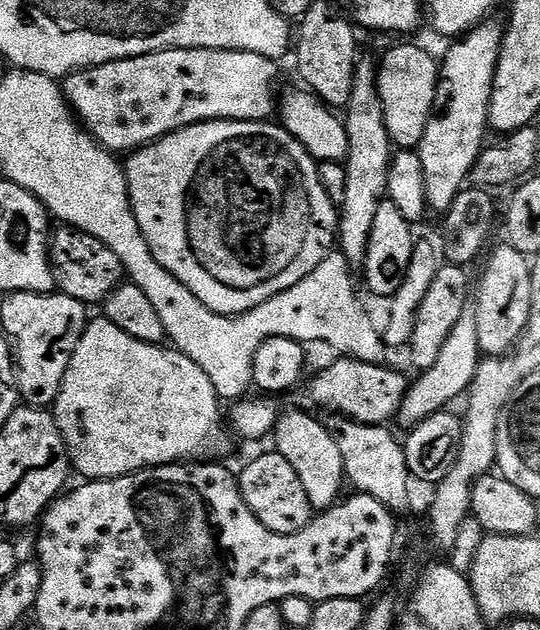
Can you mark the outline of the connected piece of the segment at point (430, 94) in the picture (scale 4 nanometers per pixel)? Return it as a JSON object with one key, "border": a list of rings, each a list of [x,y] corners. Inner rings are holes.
{"border":[[[400,44],[384,57],[379,57],[376,85],[386,114],[386,130],[393,145],[400,150],[412,150],[419,145],[426,130],[436,97],[438,60],[416,44]]]}

